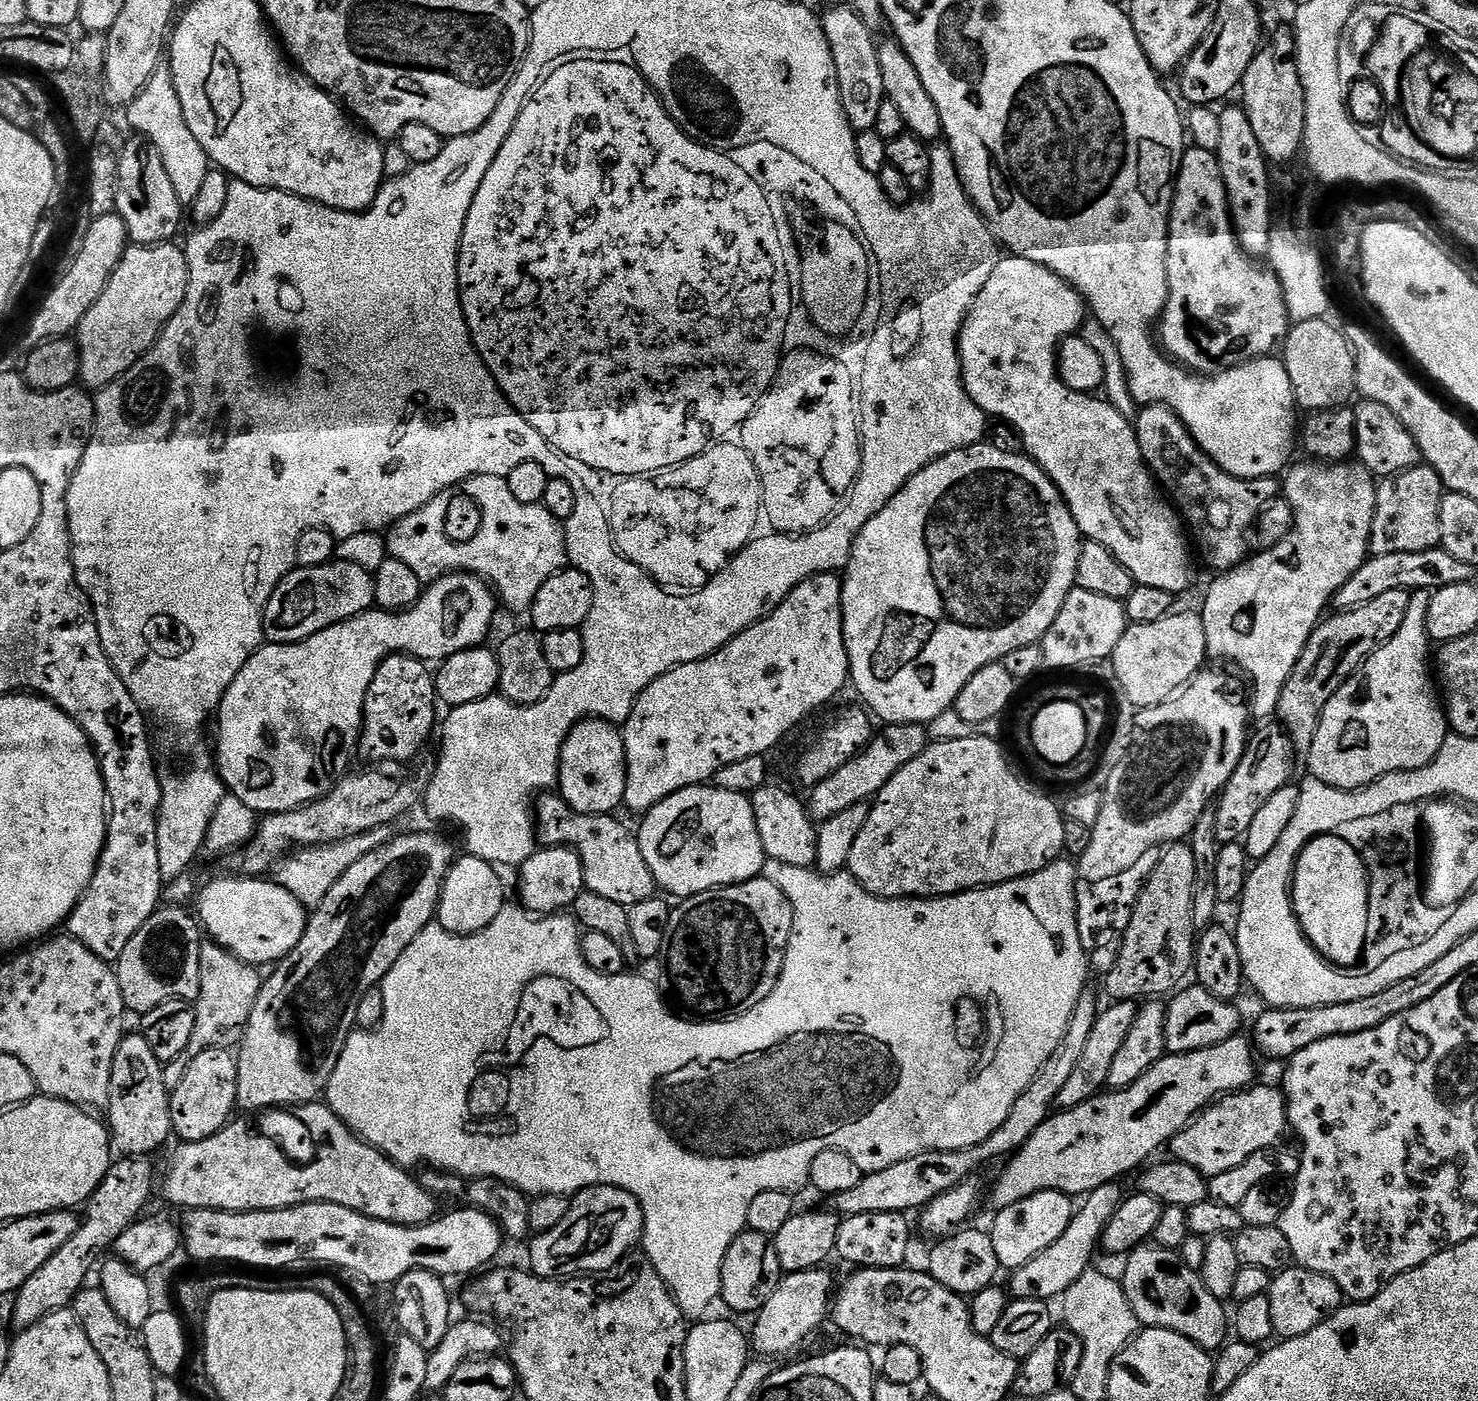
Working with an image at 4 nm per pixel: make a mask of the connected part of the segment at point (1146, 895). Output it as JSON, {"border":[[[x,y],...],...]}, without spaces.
{"border":[[[1184,842],[1165,847],[1163,856],[1144,883],[1130,924],[1122,933],[1120,957],[1104,980],[1104,988],[1113,1001],[1164,998],[1185,983],[1184,975],[1187,972],[1189,975],[1194,968],[1198,939],[1192,922],[1195,893],[1196,863],[1191,847]]]}

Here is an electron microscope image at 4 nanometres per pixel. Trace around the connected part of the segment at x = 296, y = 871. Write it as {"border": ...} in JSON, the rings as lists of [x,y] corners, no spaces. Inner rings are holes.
{"border":[[[391,827],[375,828],[366,834],[358,834],[354,838],[346,838],[333,844],[319,844],[317,848],[301,848],[293,851],[276,865],[275,883],[290,890],[290,894],[294,894],[294,898],[298,898],[298,902],[304,905],[305,909],[314,910],[320,905],[322,898],[330,894],[330,886],[334,886],[334,882],[338,882],[338,878],[342,878],[342,874],[346,874],[346,870],[350,870],[350,866],[354,866],[358,858],[378,850],[378,846],[388,843],[393,835]]]}

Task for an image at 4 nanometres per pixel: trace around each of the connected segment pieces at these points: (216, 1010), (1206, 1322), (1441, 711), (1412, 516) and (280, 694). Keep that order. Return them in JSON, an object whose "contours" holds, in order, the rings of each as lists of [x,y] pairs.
{"contours":[[[[215,942],[201,943],[200,993],[194,1001],[196,1025],[194,1026],[194,1034],[190,1037],[190,1046],[186,1046],[186,1050],[182,1050],[182,1054],[178,1054],[178,1058],[174,1058],[164,1064],[164,1081],[169,1094],[174,1090],[178,1090],[178,1082],[182,1082],[182,1074],[186,1074],[190,1062],[194,1058],[198,1058],[198,1054],[202,1054],[202,1050],[210,1050],[211,1048],[232,1050],[244,1039],[244,1025],[247,1024],[250,1014],[254,1010],[254,1002],[258,998],[262,983],[262,976],[259,976],[256,972],[259,971],[253,965],[247,964],[246,961],[240,960],[232,952],[226,951],[221,944]]],[[[1145,1242],[1127,1253],[1124,1262],[1122,1285],[1141,1325],[1174,1330],[1174,1334],[1190,1338],[1190,1342],[1200,1348],[1219,1350],[1224,1347],[1230,1336],[1229,1309],[1228,1312],[1224,1309],[1225,1301],[1214,1298],[1214,1294],[1206,1290],[1199,1272],[1190,1270],[1190,1266],[1180,1261],[1179,1251]]],[[[1416,591],[1409,593],[1410,603],[1406,610],[1408,615],[1402,620],[1400,632],[1394,634],[1380,648],[1375,648],[1368,659],[1357,668],[1356,673],[1326,702],[1318,730],[1306,764],[1311,779],[1320,780],[1326,786],[1356,792],[1360,788],[1369,788],[1376,780],[1386,774],[1409,772],[1426,766],[1442,750],[1450,734],[1448,713],[1442,703],[1437,681],[1430,671],[1430,641],[1424,631],[1424,610],[1426,601],[1433,591]]],[[[1427,462],[1381,479],[1376,486],[1374,520],[1368,547],[1371,555],[1418,554],[1418,550],[1440,547],[1440,507],[1446,489],[1442,478]]],[[[450,572],[440,580],[431,581],[421,591],[420,601],[413,604],[407,610],[390,612],[387,610],[369,610],[350,618],[341,624],[330,626],[310,638],[306,638],[297,644],[269,644],[265,643],[242,666],[238,678],[226,690],[218,709],[218,721],[220,720],[220,745],[217,746],[217,756],[214,756],[214,764],[221,777],[230,782],[231,795],[236,796],[252,812],[257,814],[271,814],[274,812],[289,812],[295,808],[302,808],[305,804],[322,798],[329,790],[335,788],[340,782],[340,777],[345,775],[353,767],[352,755],[355,757],[360,743],[360,730],[364,722],[364,703],[366,694],[370,690],[370,682],[374,682],[374,674],[379,670],[380,664],[388,656],[393,654],[407,654],[425,662],[443,662],[448,657],[458,654],[467,648],[478,648],[485,643],[488,631],[492,628],[492,619],[498,609],[498,597],[490,587],[488,581],[472,575],[471,572]]]]}

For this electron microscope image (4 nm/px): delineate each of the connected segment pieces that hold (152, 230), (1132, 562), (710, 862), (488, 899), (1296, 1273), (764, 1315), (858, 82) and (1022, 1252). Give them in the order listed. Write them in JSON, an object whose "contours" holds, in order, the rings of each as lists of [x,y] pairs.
{"contours":[[[[134,138],[125,143],[118,166],[115,215],[124,219],[132,244],[167,244],[180,232],[182,205],[166,174],[162,154],[149,139]]],[[[1005,255],[998,262],[998,266],[994,266],[994,274],[990,274],[990,278],[986,278],[986,286],[982,286],[982,290],[974,298],[974,302],[964,319],[964,324],[960,327],[960,376],[964,379],[964,389],[966,394],[970,394],[970,398],[976,403],[977,408],[981,408],[989,417],[1005,420],[1007,424],[1014,426],[1014,430],[1020,435],[1024,443],[1023,451],[1036,461],[1039,468],[1052,479],[1054,486],[1063,494],[1074,522],[1087,539],[1106,546],[1106,550],[1110,550],[1110,554],[1114,554],[1114,558],[1118,558],[1118,562],[1122,562],[1122,566],[1126,566],[1126,570],[1130,570],[1133,581],[1137,585],[1145,584],[1146,586],[1154,586],[1154,590],[1166,590],[1173,594],[1179,594],[1179,592],[1186,591],[1192,584],[1192,556],[1194,560],[1194,552],[1190,547],[1185,525],[1175,507],[1166,499],[1165,493],[1156,483],[1156,477],[1144,465],[1133,421],[1122,418],[1122,414],[1118,414],[1118,410],[1114,410],[1114,406],[1110,406],[1103,398],[1097,398],[1086,392],[1070,390],[1070,386],[1066,386],[1066,382],[1062,382],[1060,372],[1056,368],[1056,352],[1060,348],[1060,343],[1067,336],[1079,333],[1085,319],[1084,299],[1065,280],[1058,278],[1044,264],[1030,262],[1021,256]]],[[[715,786],[683,788],[643,813],[641,820],[642,858],[654,874],[657,889],[665,888],[669,897],[687,898],[728,884],[745,884],[764,871],[762,838],[758,838],[752,801],[745,793]]],[[[464,854],[453,863],[440,891],[440,904],[436,907],[435,919],[447,932],[455,936],[473,936],[486,930],[504,909],[504,880],[499,876],[497,865],[486,862],[480,856]]],[[[1299,1266],[1275,1273],[1266,1295],[1270,1302],[1272,1331],[1280,1340],[1310,1334],[1314,1326],[1326,1322],[1326,1318],[1334,1315],[1346,1300],[1344,1293],[1340,1291],[1338,1282],[1326,1278],[1326,1274],[1318,1274],[1314,1270]]],[[[823,1267],[811,1268],[808,1272],[789,1272],[766,1298],[766,1302],[755,1313],[756,1325],[750,1328],[750,1344],[761,1357],[784,1356],[792,1352],[803,1340],[808,1340],[830,1316],[830,1301],[834,1296],[832,1276]]],[[[836,2],[820,16],[820,25],[830,42],[830,54],[834,54],[834,70],[838,70],[838,94],[842,98],[842,110],[850,122],[853,132],[874,129],[878,109],[886,99],[882,86],[882,70],[878,66],[878,40],[873,29],[858,18],[850,6]]],[[[1039,1192],[1014,1206],[1006,1206],[995,1213],[996,1221],[990,1227],[994,1242],[994,1254],[998,1254],[1001,1269],[1015,1270],[1021,1268],[1030,1258],[1042,1254],[1046,1246],[1054,1246],[1054,1241],[1070,1226],[1074,1211],[1073,1197],[1065,1192]]]]}

